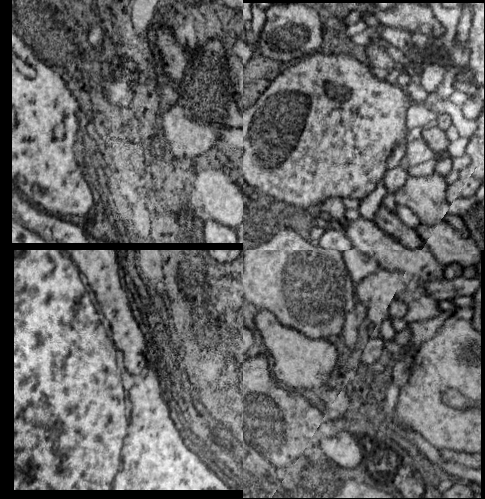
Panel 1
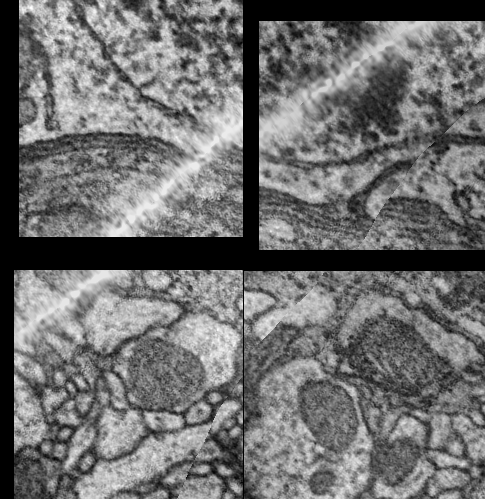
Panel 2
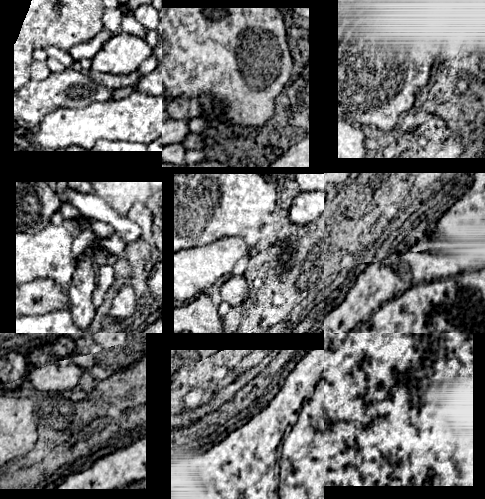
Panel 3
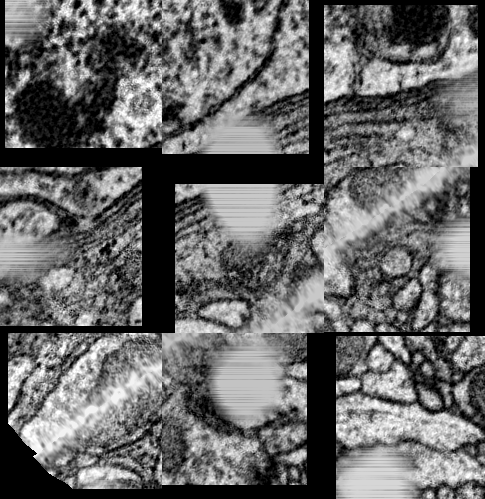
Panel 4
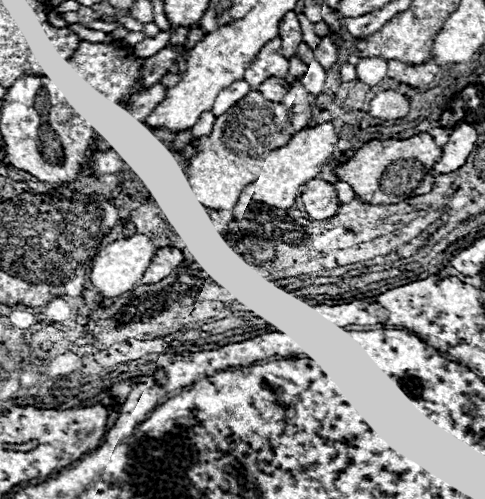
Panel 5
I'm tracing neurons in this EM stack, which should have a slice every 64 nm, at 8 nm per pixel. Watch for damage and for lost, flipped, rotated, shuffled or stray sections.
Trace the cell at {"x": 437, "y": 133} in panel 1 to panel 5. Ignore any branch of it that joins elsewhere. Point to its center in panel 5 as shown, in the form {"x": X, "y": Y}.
{"x": 124, "y": 0}

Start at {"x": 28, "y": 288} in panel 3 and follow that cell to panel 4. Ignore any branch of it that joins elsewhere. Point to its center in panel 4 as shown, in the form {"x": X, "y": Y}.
{"x": 461, "y": 299}

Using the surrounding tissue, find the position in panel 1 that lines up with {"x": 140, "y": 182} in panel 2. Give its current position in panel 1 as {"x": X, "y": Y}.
{"x": 200, "y": 387}

